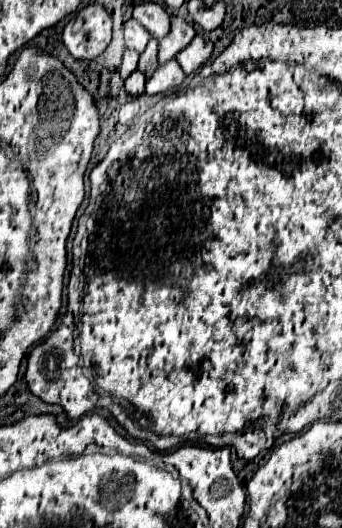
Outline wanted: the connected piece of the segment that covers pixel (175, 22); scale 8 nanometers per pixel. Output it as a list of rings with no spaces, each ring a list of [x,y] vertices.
[[[172,16],[172,28],[170,32],[160,40],[160,52],[158,52],[158,64],[166,64],[168,60],[172,60],[180,50],[184,50],[192,38],[196,36],[194,26],[180,18],[180,16]]]

